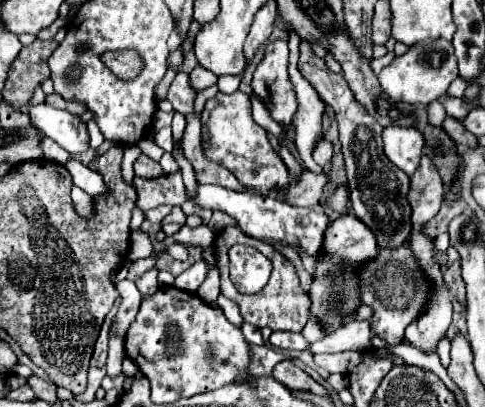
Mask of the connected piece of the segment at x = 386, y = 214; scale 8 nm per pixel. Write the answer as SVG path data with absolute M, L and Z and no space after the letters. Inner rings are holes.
M301 41L299 49L301 49L301 57L299 57L301 75L313 85L313 89L319 93L319 97L335 109L335 115L339 121L339 139L343 145L353 213L361 221L365 221L365 225L369 225L369 229L377 237L379 247L401 245L413 229L411 227L411 205L407 199L409 177L385 157L383 141L381 141L383 127L377 121L373 121L373 117L369 117L365 113L365 109L361 109L361 105L355 101L343 75L329 71L325 61L311 51L309 41Z

